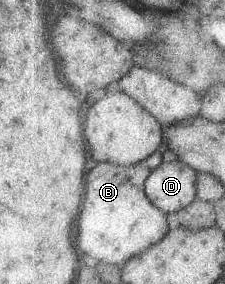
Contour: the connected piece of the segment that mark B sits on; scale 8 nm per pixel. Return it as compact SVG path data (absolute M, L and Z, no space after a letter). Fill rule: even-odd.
M148 161L134 165L99 163L88 179L86 206L80 220L80 250L100 262L123 268L138 254L144 254L170 234L168 213L156 206L147 193L147 181L153 170Z

